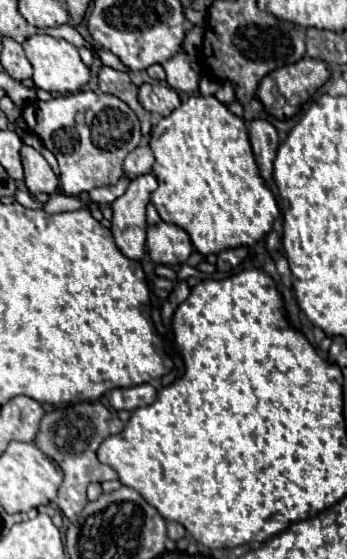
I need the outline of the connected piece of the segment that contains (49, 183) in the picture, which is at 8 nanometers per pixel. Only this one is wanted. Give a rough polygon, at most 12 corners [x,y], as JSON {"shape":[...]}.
{"shape":[[22,145],[30,193],[54,193],[58,177],[34,147]]}

